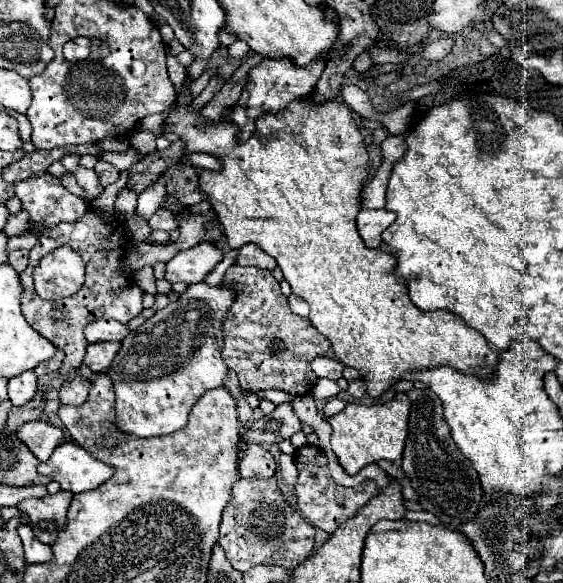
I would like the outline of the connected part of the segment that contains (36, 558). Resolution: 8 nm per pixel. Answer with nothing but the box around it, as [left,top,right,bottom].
[17,524,53,564]

